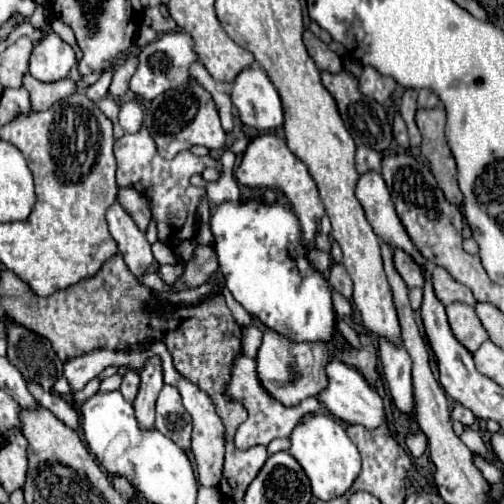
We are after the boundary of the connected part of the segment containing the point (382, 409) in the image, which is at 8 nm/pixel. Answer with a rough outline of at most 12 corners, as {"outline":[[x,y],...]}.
{"outline":[[338,359],[318,399],[344,423],[376,429],[384,399],[360,371]]}

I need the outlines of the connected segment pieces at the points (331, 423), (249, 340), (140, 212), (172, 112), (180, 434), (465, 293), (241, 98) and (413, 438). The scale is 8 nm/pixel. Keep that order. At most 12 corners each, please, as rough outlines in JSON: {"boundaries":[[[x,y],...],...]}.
{"boundaries":[[[326,413],[304,417],[288,453],[314,497],[344,495],[360,453]],[[244,327],[242,351],[246,357],[256,357],[262,331]],[[130,187],[118,191],[118,203],[146,231],[150,209],[146,195]],[[196,79],[146,107],[164,159],[222,149],[216,103]],[[164,385],[156,429],[190,449],[190,415],[180,391]],[[444,267],[432,269],[436,297],[444,305],[476,305],[472,291]],[[260,65],[232,81],[240,121],[258,131],[282,125],[282,103]],[[410,429],[406,447],[412,457],[420,457],[426,449],[424,435]]]}

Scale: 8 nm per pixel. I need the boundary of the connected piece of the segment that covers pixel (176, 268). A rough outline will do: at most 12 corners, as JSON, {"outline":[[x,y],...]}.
{"outline":[[182,263],[162,265],[158,273],[174,283],[184,273]]}

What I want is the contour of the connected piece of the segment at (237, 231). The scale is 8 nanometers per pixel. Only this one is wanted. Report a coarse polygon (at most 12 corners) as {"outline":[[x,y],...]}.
{"outline":[[220,203],[226,287],[266,329],[330,343],[336,311],[286,205]]}

